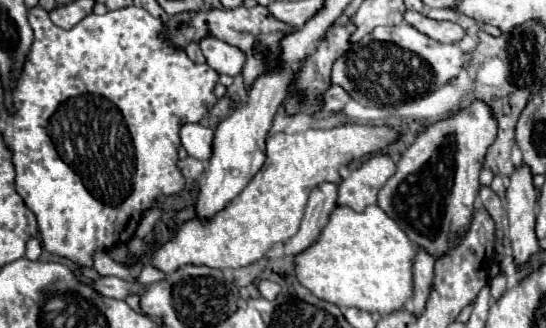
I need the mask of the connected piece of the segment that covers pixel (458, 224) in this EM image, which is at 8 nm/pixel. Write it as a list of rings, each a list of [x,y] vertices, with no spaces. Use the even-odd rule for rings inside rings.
[[[474,100],[470,106],[454,112],[450,118],[430,124],[424,132],[416,136],[414,144],[398,160],[396,174],[378,192],[378,206],[390,218],[394,218],[394,222],[398,222],[398,226],[406,232],[406,236],[414,244],[426,248],[432,256],[444,254],[448,248],[456,244],[454,234],[462,234],[472,220],[474,200],[480,188],[478,180],[480,168],[484,164],[486,150],[494,142],[496,134],[498,134],[498,122],[494,118],[492,108],[484,100]]]

